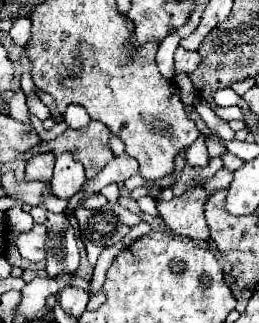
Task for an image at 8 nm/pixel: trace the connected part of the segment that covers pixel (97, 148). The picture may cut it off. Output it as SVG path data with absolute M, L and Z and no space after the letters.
M90 122L86 130L66 130L50 142L42 142L42 146L36 146L24 154L24 162L30 162L39 153L52 153L57 158L64 152L72 152L72 158L84 164L86 178L90 180L112 158L108 136L110 130L106 130L106 126L100 122Z

